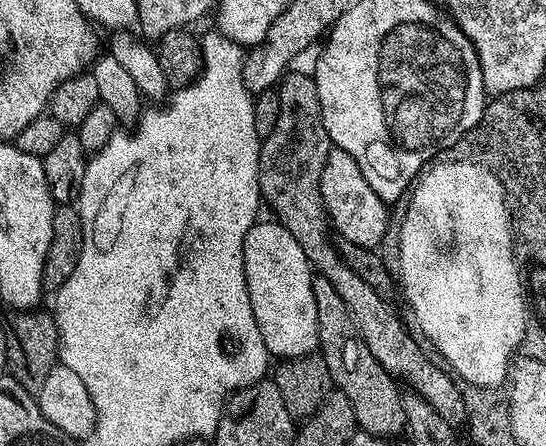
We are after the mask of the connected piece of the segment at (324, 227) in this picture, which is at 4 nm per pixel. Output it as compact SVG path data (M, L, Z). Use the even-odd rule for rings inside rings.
M287 73L277 87L282 111L276 120L276 128L261 139L258 148L258 189L261 197L265 205L267 202L274 209L273 217L288 228L292 236L296 236L296 244L304 248L304 256L311 267L321 277L328 279L344 304L348 304L348 312L364 344L368 344L368 352L372 352L372 356L376 356L376 360L395 379L403 383L406 381L413 393L428 400L428 404L432 404L432 408L436 408L436 412L440 412L448 424L461 427L466 421L466 405L460 386L432 362L403 316L398 315L399 307L388 300L380 300L373 292L372 285L366 284L352 268L346 266L345 257L340 250L338 254L334 247L330 219L326 216L326 205L320 196L320 172L324 172L324 160L328 160L332 143L324 128L320 92L316 92L313 77L309 73L294 73Z

